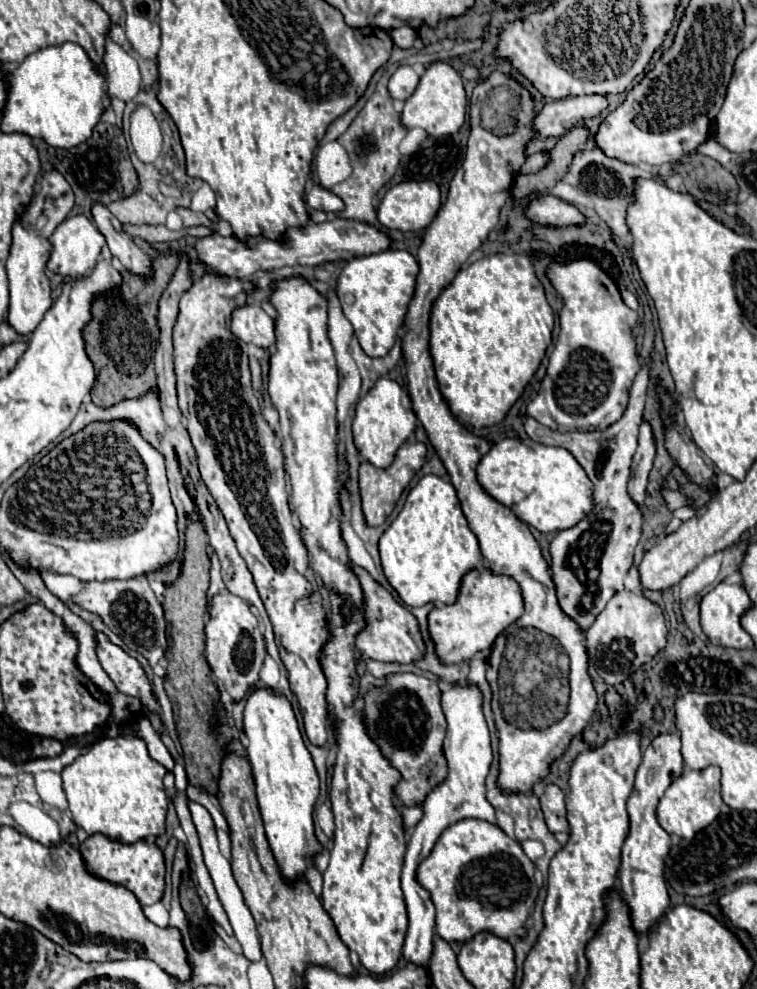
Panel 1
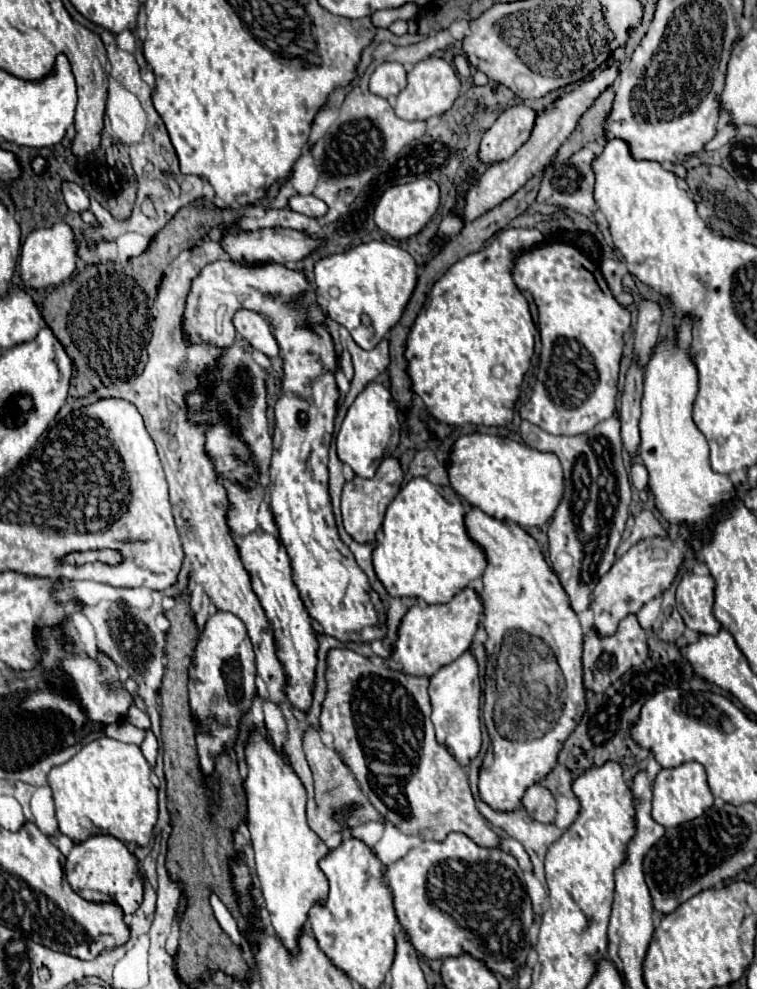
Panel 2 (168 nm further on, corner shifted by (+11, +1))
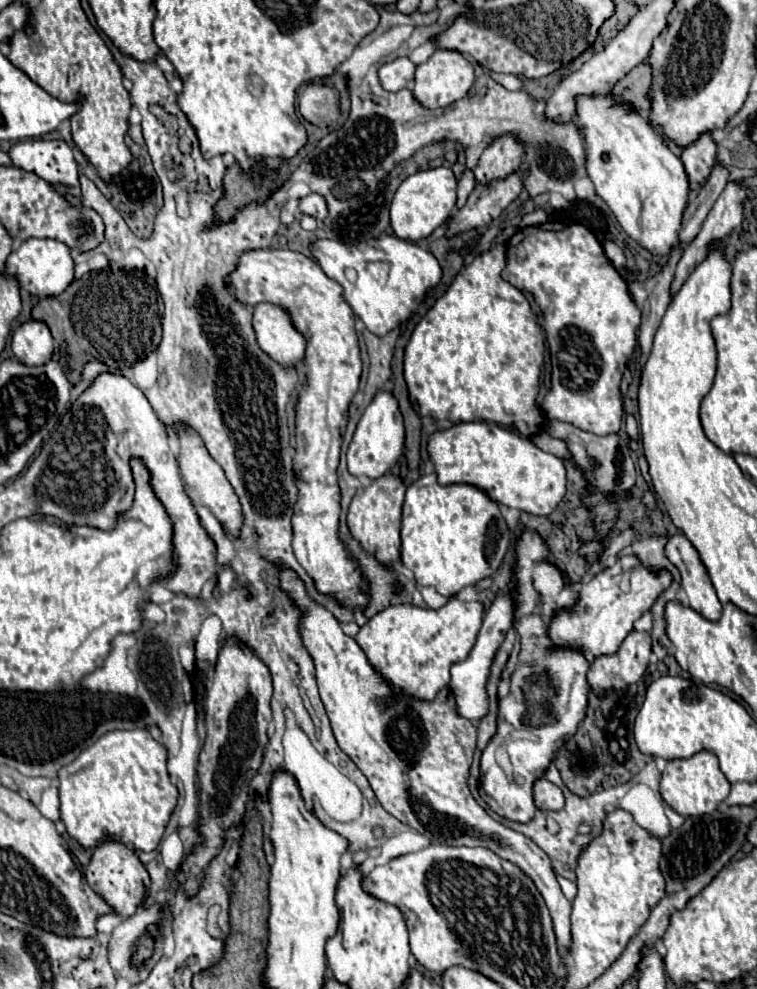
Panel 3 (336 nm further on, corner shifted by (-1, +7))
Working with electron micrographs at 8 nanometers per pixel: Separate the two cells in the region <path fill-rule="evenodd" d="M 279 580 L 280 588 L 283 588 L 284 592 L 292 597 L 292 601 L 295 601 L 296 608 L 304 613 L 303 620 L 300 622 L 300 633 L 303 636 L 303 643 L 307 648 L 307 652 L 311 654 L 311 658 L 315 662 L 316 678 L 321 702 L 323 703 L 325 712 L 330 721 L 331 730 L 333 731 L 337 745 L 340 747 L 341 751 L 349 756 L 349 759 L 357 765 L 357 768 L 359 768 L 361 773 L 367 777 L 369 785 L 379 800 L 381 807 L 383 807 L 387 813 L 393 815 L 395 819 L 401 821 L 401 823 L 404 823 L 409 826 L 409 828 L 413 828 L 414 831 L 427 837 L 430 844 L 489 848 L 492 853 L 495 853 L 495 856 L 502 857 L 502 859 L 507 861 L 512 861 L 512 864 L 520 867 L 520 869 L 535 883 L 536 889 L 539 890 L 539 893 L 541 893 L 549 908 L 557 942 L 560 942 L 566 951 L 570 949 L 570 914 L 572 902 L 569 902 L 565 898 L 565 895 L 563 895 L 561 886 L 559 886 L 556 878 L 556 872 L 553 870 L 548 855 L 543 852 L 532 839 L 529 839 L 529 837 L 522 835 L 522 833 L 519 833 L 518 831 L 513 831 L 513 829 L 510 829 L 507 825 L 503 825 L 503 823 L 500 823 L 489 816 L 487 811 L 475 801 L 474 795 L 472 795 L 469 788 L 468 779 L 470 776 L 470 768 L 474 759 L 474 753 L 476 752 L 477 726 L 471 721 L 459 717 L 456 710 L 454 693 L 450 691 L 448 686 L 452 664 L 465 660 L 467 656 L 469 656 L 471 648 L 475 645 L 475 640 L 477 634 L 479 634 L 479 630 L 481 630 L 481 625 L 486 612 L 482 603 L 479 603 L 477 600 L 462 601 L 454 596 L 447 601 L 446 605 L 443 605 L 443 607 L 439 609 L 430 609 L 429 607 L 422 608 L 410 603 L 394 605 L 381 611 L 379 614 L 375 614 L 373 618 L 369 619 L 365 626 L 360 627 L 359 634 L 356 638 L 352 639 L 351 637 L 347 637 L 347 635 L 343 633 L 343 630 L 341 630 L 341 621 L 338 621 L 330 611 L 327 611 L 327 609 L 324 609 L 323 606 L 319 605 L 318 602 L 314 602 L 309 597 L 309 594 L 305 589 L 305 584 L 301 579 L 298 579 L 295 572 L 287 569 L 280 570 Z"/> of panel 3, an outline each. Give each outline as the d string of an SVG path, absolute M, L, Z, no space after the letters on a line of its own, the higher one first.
M287 569L280 570L279 580L280 588L292 597L296 608L304 613L303 620L300 622L300 633L307 652L315 662L321 702L337 745L367 777L381 807L401 823L427 837L430 844L489 848L495 856L512 861L512 864L520 867L535 883L536 889L539 890L549 908L557 942L560 942L566 951L570 949L572 902L563 895L548 855L529 837L513 831L507 825L489 816L487 811L475 801L470 791L468 779L476 752L477 726L459 717L454 693L446 686L438 691L433 700L424 700L408 693L395 692L390 681L369 663L359 643L343 633L340 627L341 621L309 597L305 584L298 579L295 572Z
M456 596L439 609L398 604L369 619L360 627L355 641L367 655L369 663L390 681L395 692L433 700L442 687L449 686L452 664L469 656L485 612L479 601L462 601Z

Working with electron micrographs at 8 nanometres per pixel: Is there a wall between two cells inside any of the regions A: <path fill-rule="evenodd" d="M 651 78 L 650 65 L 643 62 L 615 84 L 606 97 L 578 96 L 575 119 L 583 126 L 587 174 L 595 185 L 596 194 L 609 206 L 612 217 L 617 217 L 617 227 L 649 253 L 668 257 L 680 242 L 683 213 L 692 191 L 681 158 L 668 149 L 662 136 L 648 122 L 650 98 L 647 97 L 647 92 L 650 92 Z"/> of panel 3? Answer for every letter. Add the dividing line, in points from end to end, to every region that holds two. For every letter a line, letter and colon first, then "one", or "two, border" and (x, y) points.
A: two, border (610, 94), (628, 104), (643, 119), (647, 120)

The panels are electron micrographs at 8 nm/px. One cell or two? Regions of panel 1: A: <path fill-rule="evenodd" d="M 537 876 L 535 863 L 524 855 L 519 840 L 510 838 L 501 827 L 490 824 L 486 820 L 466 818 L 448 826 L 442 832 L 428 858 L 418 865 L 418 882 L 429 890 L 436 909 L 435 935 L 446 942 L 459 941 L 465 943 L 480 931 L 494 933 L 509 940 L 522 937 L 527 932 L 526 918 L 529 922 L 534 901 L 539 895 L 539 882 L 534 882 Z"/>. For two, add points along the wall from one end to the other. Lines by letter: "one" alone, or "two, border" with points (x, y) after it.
A: one

